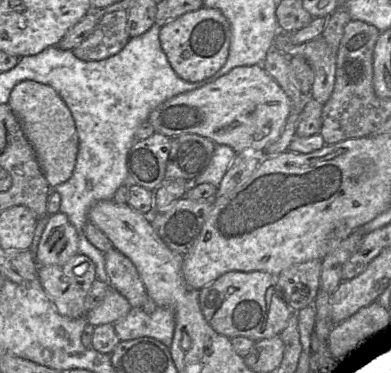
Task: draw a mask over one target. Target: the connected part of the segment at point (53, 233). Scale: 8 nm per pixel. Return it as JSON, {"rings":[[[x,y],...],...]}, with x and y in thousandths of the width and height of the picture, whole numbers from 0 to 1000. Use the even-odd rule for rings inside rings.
{"rings":[[[156,568],[125,576],[90,681],[95,713],[159,710],[194,681],[199,630],[171,579]]]}

